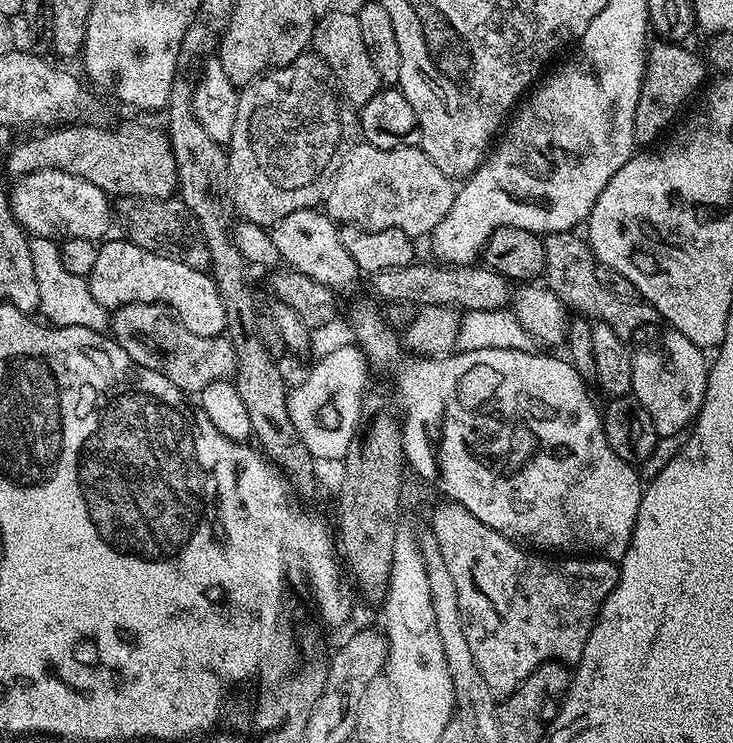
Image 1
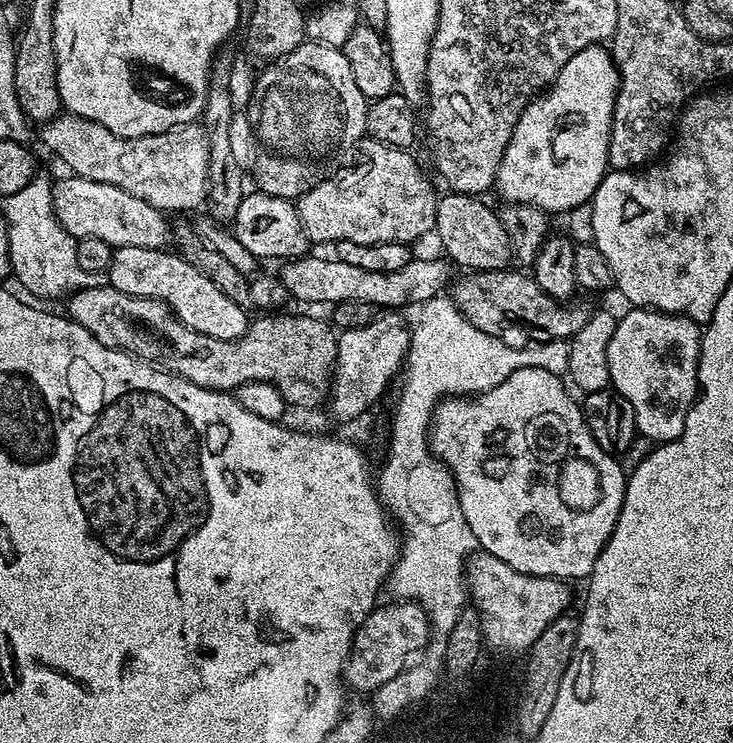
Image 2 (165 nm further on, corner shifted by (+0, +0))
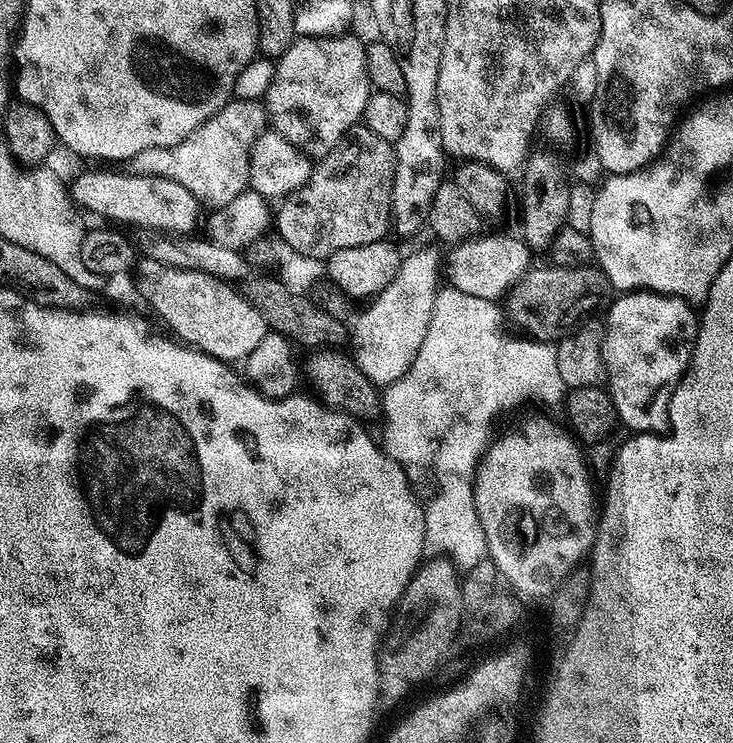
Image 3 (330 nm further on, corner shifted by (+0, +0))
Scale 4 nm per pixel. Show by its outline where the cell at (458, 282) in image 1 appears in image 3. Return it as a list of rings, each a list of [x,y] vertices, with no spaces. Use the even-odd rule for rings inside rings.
[[[591,263],[577,268],[532,266],[507,297],[506,316],[511,323],[513,320],[521,328],[517,328],[521,333],[527,334],[531,339],[559,342],[576,331],[582,322],[596,313],[594,311],[607,309],[613,290],[604,272]]]

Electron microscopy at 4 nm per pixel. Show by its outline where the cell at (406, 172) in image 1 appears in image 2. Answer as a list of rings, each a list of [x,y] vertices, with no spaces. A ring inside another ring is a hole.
[[[371,138],[363,141],[363,148],[364,157],[353,168],[346,169],[341,176],[332,174],[318,181],[309,192],[302,194],[295,201],[298,218],[313,245],[332,246],[338,240],[363,244],[394,242],[411,245],[426,231],[435,229],[438,192],[432,189],[431,182],[424,177],[423,170],[416,165],[415,158],[411,156],[413,153],[403,148],[392,148]]]

